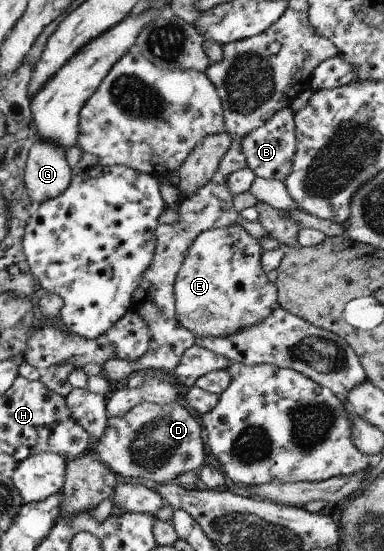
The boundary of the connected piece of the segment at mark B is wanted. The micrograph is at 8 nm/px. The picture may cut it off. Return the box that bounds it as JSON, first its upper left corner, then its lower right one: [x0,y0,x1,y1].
[239,106,295,181]

